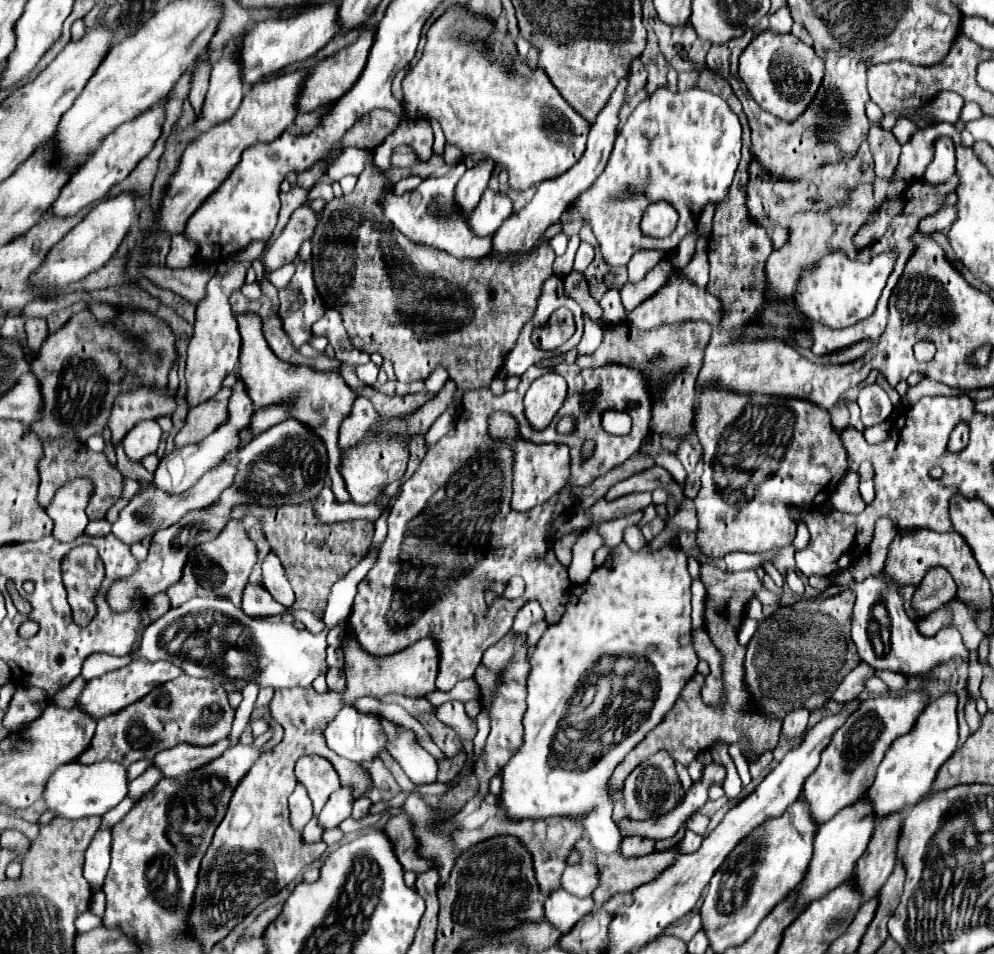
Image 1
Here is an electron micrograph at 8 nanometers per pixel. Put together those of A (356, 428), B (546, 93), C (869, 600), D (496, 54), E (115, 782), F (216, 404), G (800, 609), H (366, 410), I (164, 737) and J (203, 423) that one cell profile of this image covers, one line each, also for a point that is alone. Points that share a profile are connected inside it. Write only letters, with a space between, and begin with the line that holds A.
A H
B D
C
E
F J
G
I

